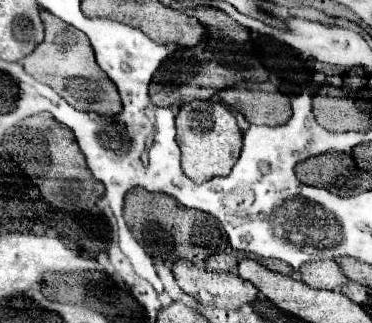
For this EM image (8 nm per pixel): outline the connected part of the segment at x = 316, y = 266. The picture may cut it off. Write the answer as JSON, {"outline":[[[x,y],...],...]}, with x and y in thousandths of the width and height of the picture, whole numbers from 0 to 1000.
{"outline":[[[890,802],[874,808],[831,808],[809,820],[804,833],[809,870],[831,889],[858,889],[858,895],[901,895],[911,901],[917,882],[933,870],[933,858],[917,845],[911,820]]]}

